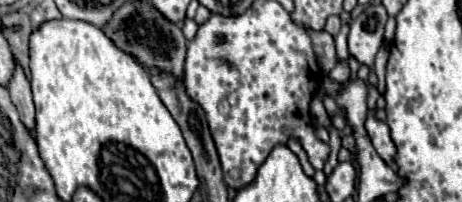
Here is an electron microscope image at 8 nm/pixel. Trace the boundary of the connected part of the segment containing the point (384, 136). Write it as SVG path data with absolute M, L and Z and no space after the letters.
M372 110L368 112L368 118L366 118L366 130L368 130L368 134L372 138L372 144L374 144L376 152L380 154L380 158L386 160L386 162L392 162L394 156L396 156L396 146L394 146L394 142L390 138L390 130L388 130L388 126L384 122L374 120Z

